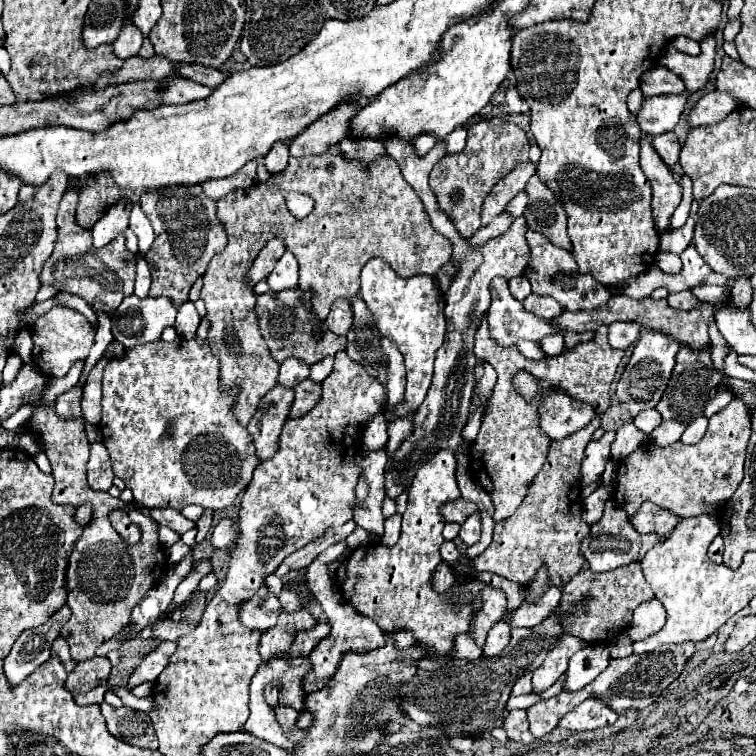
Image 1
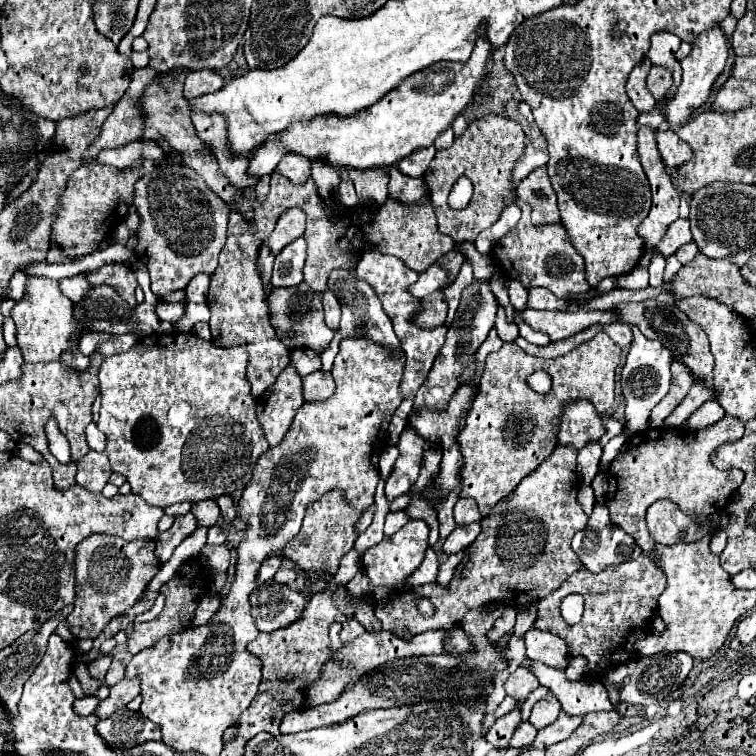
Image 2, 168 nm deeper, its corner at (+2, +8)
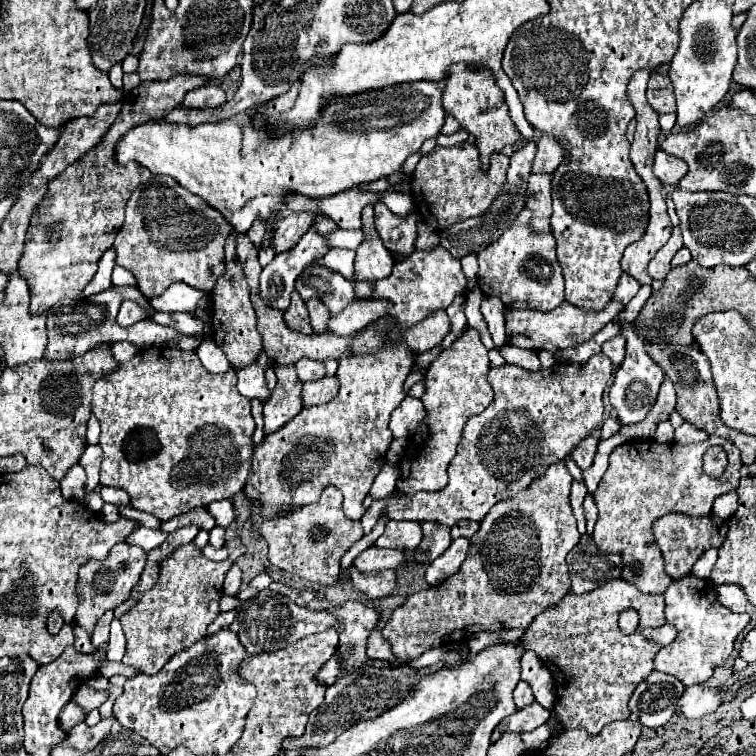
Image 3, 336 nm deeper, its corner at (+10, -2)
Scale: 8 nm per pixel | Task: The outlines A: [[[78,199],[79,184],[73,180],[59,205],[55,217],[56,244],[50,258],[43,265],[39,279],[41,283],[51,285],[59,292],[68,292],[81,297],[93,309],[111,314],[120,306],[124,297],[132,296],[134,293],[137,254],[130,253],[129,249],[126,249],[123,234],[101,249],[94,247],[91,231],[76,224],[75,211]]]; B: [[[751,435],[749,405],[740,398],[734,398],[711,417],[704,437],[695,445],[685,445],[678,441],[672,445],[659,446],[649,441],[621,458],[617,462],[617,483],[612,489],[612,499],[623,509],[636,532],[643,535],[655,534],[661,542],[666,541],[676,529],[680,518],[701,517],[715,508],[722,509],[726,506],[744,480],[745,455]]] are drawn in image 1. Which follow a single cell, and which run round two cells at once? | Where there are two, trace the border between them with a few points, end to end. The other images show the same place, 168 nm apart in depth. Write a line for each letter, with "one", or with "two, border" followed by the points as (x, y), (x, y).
A: one
B: two, border (679, 518), (667, 508), (646, 500), (630, 521)

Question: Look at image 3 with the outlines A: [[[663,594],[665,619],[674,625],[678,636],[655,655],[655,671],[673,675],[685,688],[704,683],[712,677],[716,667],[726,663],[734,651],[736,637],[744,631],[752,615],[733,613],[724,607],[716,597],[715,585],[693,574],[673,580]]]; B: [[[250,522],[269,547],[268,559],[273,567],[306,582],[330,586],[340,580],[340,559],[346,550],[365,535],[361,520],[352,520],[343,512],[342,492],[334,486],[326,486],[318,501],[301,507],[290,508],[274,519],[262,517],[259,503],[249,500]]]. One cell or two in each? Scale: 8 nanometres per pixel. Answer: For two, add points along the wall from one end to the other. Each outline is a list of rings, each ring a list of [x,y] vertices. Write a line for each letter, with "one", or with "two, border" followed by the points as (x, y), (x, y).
A: one
B: one

